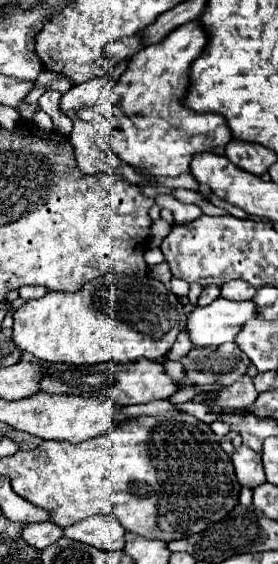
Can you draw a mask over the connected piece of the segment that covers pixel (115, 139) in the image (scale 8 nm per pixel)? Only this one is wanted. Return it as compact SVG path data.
M189 21L129 61L107 103L101 105L103 115L113 125L111 149L121 161L155 177L177 177L189 173L193 155L215 151L231 141L231 131L221 115L195 113L179 103L189 85L189 67L201 55L205 43L203 27L197 21Z

